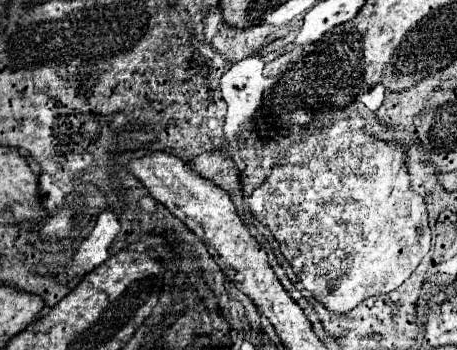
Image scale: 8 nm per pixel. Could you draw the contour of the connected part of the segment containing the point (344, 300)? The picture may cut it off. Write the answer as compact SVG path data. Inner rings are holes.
M355 113L355 115L351 115L351 117L347 117L347 119L339 121L339 123L335 123L331 127L315 131L305 141L293 145L287 151L287 155L273 167L271 175L267 177L267 181L261 187L257 187L253 191L253 195L249 197L249 209L251 209L251 213L261 223L265 223L271 229L271 233L275 235L275 239L281 245L283 257L297 269L297 275L303 281L305 289L309 289L313 293L313 297L319 299L333 313L345 313L345 311L357 307L367 297L383 295L383 293L389 293L389 291L397 289L417 269L419 261L425 257L425 253L429 251L429 245L431 245L431 231L429 231L425 201L423 201L423 197L419 193L415 193L411 189L409 175L407 175L407 169L405 169L403 149L399 145L395 145L395 143L385 143L385 141L379 141L379 139L367 135L363 131L363 125L365 125L365 121L361 119L361 115Z

